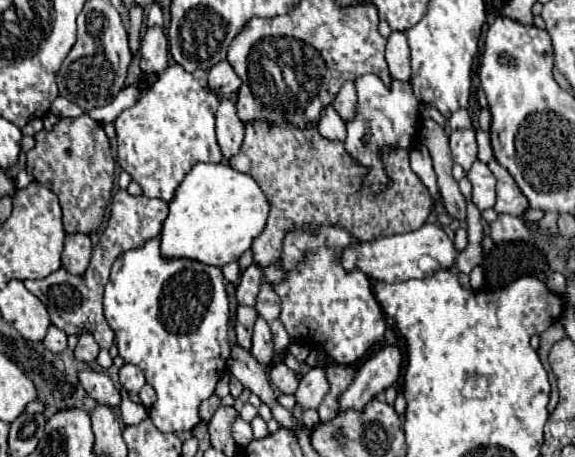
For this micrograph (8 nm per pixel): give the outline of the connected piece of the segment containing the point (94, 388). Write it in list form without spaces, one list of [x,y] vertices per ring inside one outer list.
[[[81,371],[79,379],[81,379],[81,385],[85,387],[85,391],[89,393],[89,397],[93,397],[97,403],[109,405],[113,409],[119,407],[121,393],[113,385],[113,381],[109,379],[109,375],[97,373],[97,371]]]

